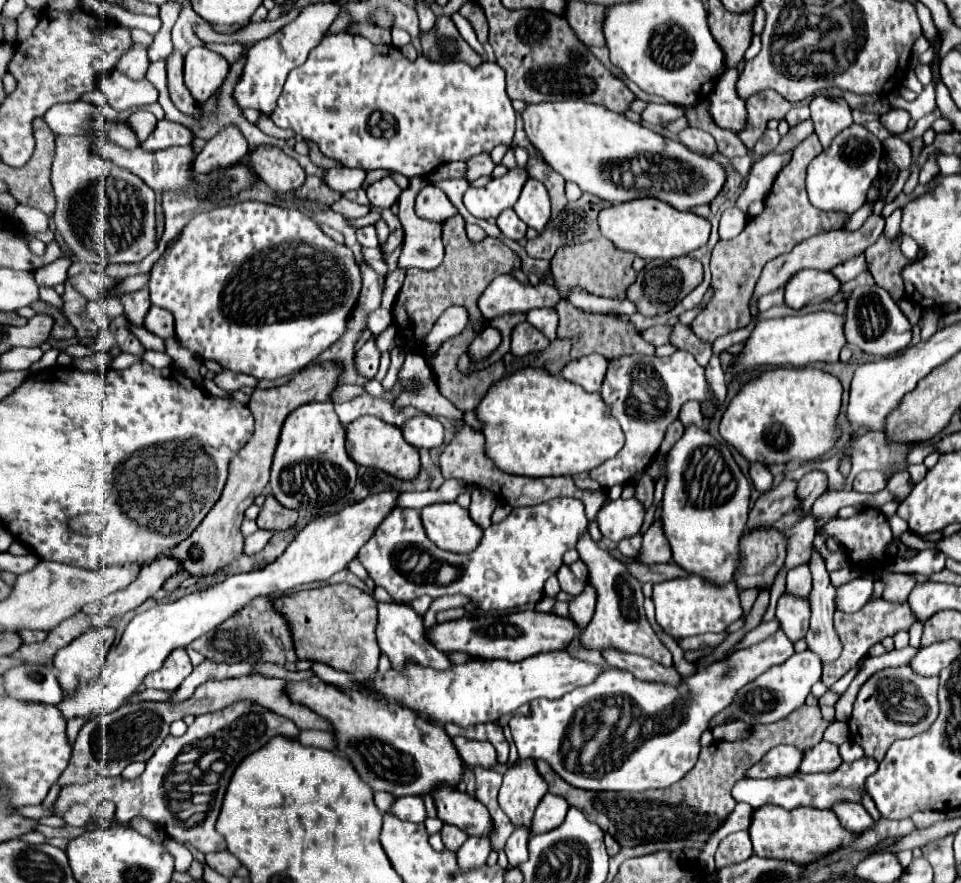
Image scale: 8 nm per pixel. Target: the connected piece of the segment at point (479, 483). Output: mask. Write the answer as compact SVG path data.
M463 422L461 430L455 432L455 436L451 438L451 442L445 446L445 450L439 456L439 468L443 472L443 478L457 478L465 484L473 484L477 488L485 488L491 490L497 498L505 500L507 504L511 504L513 508L517 506L535 506L541 502L547 502L551 498L557 496L573 496L579 498L585 504L585 514L589 518L589 522L593 522L593 518L597 516L603 500L605 500L605 492L589 492L589 490L581 490L575 486L573 478L569 476L557 476L557 478L527 478L527 476L513 476L513 474L505 474L499 468L495 468L495 464L491 460L487 460L485 452L483 452L483 434L477 432L475 428L471 428L469 424Z

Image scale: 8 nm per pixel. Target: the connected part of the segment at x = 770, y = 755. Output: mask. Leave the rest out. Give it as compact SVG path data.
M775 746L771 748L749 772L751 778L775 778L775 776L791 776L799 772L803 760L803 752L795 746Z

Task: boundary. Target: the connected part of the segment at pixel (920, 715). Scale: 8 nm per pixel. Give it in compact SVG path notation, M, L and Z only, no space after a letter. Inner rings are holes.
M911 666L883 668L875 672L857 694L851 718L848 720L850 738L865 750L865 756L881 762L887 748L895 740L913 738L921 732L927 732L937 716L937 678L919 676L917 672L913 672Z

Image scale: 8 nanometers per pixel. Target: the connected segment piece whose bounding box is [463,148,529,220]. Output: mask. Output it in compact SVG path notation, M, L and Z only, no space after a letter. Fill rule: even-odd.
M515 148L515 156L517 156L517 166L513 170L509 170L503 178L495 178L483 188L471 186L465 192L463 202L475 218L483 218L483 220L497 218L503 210L515 206L523 184L529 180L527 150Z

